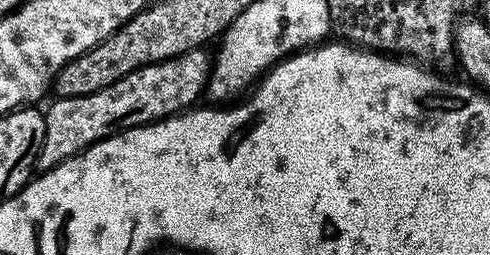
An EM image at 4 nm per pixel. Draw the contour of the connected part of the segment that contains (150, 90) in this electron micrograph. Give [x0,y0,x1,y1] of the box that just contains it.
[36,48,212,173]

